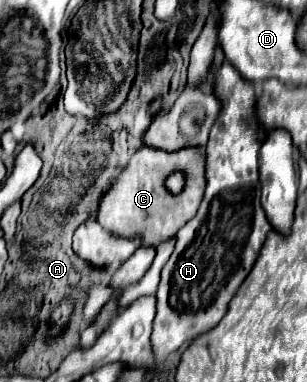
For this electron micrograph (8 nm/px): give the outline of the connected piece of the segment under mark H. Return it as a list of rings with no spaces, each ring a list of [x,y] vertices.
[[[223,61],[215,71],[213,93],[221,103],[221,111],[207,143],[205,193],[197,215],[177,233],[175,249],[161,271],[157,289],[157,315],[151,335],[157,359],[177,351],[223,319],[229,301],[249,275],[271,231],[259,203],[261,185],[257,153],[261,147],[261,133],[253,127],[253,83],[245,81],[231,63]]]

